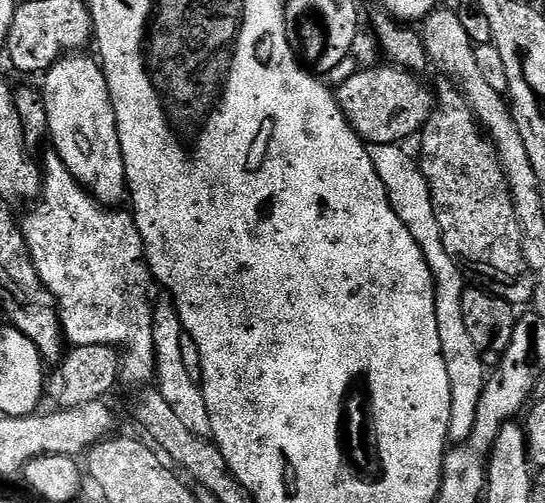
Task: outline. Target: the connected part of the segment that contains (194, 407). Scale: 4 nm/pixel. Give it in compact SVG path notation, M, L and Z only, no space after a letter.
M164 298L164 300L155 301L152 310L152 333L156 351L158 387L162 398L166 398L166 403L174 409L174 415L186 425L191 433L205 438L211 437L210 410L206 410L206 398L201 381L190 378L190 373L182 362L182 338L186 333L171 299Z

